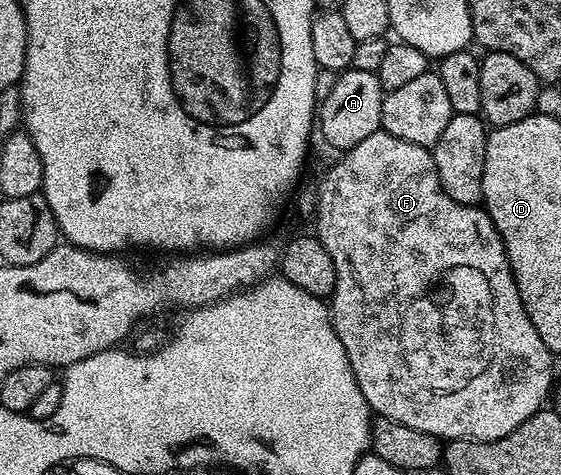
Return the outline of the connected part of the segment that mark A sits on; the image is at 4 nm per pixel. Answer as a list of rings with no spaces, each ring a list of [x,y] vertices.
[[[348,68],[338,72],[335,88],[327,99],[319,102],[319,133],[336,151],[347,151],[355,143],[363,143],[367,135],[375,135],[381,129],[385,88],[379,83],[376,73]]]

